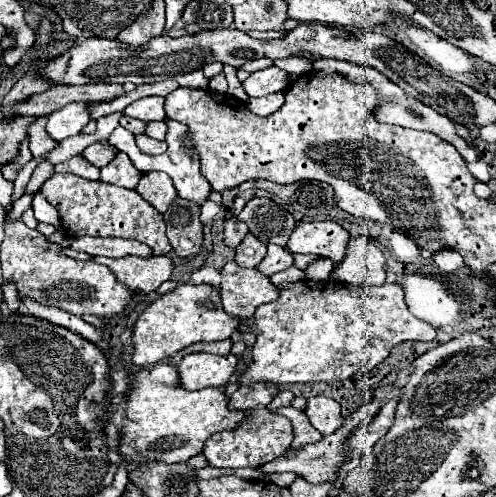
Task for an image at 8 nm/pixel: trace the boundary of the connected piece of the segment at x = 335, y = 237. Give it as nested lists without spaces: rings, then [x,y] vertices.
[[[298,222],[290,234],[288,248],[292,253],[328,256],[338,264],[346,254],[346,240],[350,234],[336,222]]]

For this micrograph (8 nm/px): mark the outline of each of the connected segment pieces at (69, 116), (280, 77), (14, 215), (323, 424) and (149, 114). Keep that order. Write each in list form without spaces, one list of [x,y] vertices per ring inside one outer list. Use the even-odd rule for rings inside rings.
[[[68,104],[66,108],[60,108],[58,112],[52,112],[48,116],[46,132],[54,142],[60,142],[64,138],[80,134],[80,130],[88,122],[90,122],[88,104]]]
[[[274,65],[252,73],[242,85],[249,97],[263,97],[284,90],[288,80],[289,75]]]
[[[22,196],[22,198],[18,198],[18,200],[13,203],[13,208],[7,215],[7,219],[9,221],[20,220],[26,208],[30,208],[30,204],[32,204],[32,196]]]
[[[324,398],[324,404],[308,404],[306,416],[322,436],[328,436],[342,426],[340,404],[332,398]]]
[[[149,96],[129,105],[124,110],[124,114],[132,118],[138,118],[138,120],[144,120],[144,122],[164,120],[164,116],[166,116],[164,101],[164,97]]]

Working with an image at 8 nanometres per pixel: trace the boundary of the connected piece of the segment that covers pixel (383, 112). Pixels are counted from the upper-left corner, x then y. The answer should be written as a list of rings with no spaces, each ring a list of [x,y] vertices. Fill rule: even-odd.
[[[318,58],[318,60],[314,62],[314,70],[342,74],[342,76],[346,76],[346,78],[352,80],[352,82],[370,82],[370,84],[378,90],[378,94],[386,100],[386,102],[382,104],[382,108],[378,108],[378,118],[380,118],[384,124],[398,124],[398,126],[404,126],[404,128],[414,128],[414,130],[428,130],[428,132],[434,132],[434,134],[440,136],[442,140],[454,144],[466,162],[476,162],[476,160],[480,160],[478,152],[476,152],[472,146],[468,146],[468,144],[456,134],[454,124],[452,124],[450,120],[446,120],[446,116],[438,116],[438,112],[432,110],[430,106],[424,106],[424,104],[418,102],[416,98],[406,96],[404,90],[400,90],[394,82],[390,82],[390,80],[388,80],[384,74],[380,74],[378,70],[374,70],[374,68],[364,68],[364,66],[356,66],[356,64],[350,64],[350,62],[332,60],[332,58]]]

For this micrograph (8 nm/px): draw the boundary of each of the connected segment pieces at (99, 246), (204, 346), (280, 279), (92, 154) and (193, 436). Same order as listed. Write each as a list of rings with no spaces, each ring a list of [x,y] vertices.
[[[76,236],[70,248],[86,252],[86,254],[100,254],[108,258],[124,258],[124,256],[152,256],[150,246],[136,242],[136,240],[122,240],[122,238],[90,238],[90,236]]]
[[[222,340],[222,342],[198,342],[192,344],[185,349],[177,352],[173,359],[178,364],[181,359],[187,354],[194,354],[194,352],[210,352],[210,354],[230,354],[232,348],[232,340]]]
[[[292,265],[290,268],[287,268],[286,270],[275,273],[270,277],[271,282],[276,286],[284,282],[294,283],[306,279],[305,272],[298,269],[294,265]]]
[[[96,142],[96,144],[88,146],[88,148],[82,152],[82,156],[84,156],[92,166],[96,166],[96,168],[102,168],[102,166],[110,164],[116,154],[118,154],[118,150],[116,150],[114,146],[102,144],[102,142]]]
[[[154,364],[142,368],[132,376],[132,390],[128,402],[122,400],[112,416],[120,432],[118,452],[126,456],[130,468],[146,460],[186,462],[204,450],[204,442],[224,430],[236,430],[242,420],[250,416],[244,410],[228,408],[228,394],[224,388],[186,390],[178,380],[178,368],[170,364]]]

